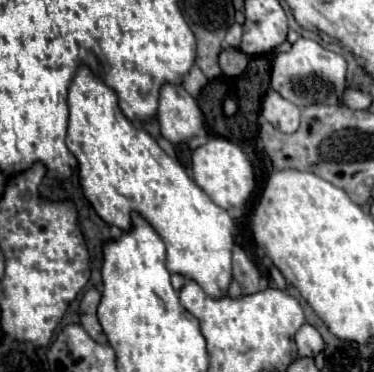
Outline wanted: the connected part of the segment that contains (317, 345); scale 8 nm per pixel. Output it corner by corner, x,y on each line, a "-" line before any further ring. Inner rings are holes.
303,324
299,328
299,332
295,334
295,342
299,348
299,356
317,356
323,350
323,338
311,324

